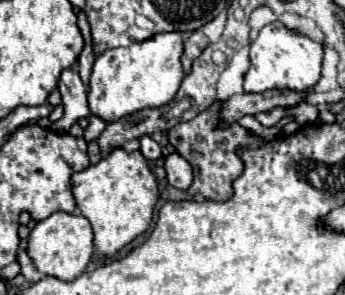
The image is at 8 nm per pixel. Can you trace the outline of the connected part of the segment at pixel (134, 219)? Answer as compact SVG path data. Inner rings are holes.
M113 148L105 158L101 158L99 164L75 172L71 176L71 184L81 214L93 226L93 242L99 254L117 254L125 244L129 244L149 228L159 192L157 178L149 168L147 158L143 158L139 150L127 152L123 148Z

